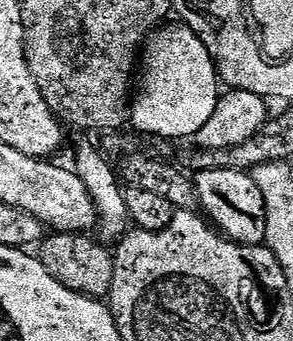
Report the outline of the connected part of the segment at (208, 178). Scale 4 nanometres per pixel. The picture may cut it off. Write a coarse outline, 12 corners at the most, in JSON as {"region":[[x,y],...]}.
{"region":[[240,169],[193,178],[211,225],[237,245],[266,240],[264,195]]}

